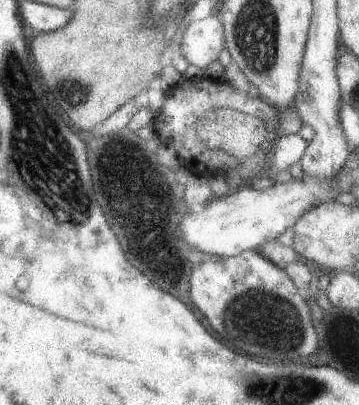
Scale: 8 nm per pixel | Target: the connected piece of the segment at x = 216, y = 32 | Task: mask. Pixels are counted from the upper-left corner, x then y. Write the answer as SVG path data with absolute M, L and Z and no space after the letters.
M207 16L203 20L195 20L187 24L175 48L188 64L200 69L217 61L219 52L224 48L224 36L217 17Z

